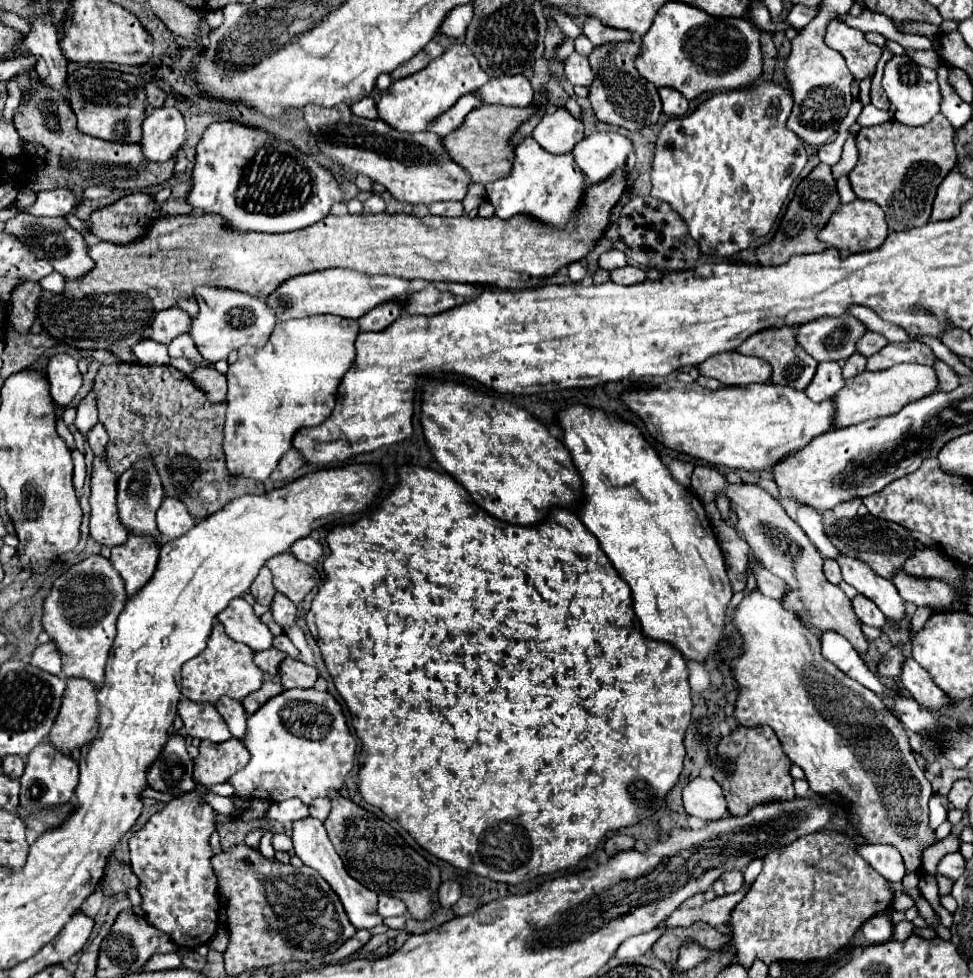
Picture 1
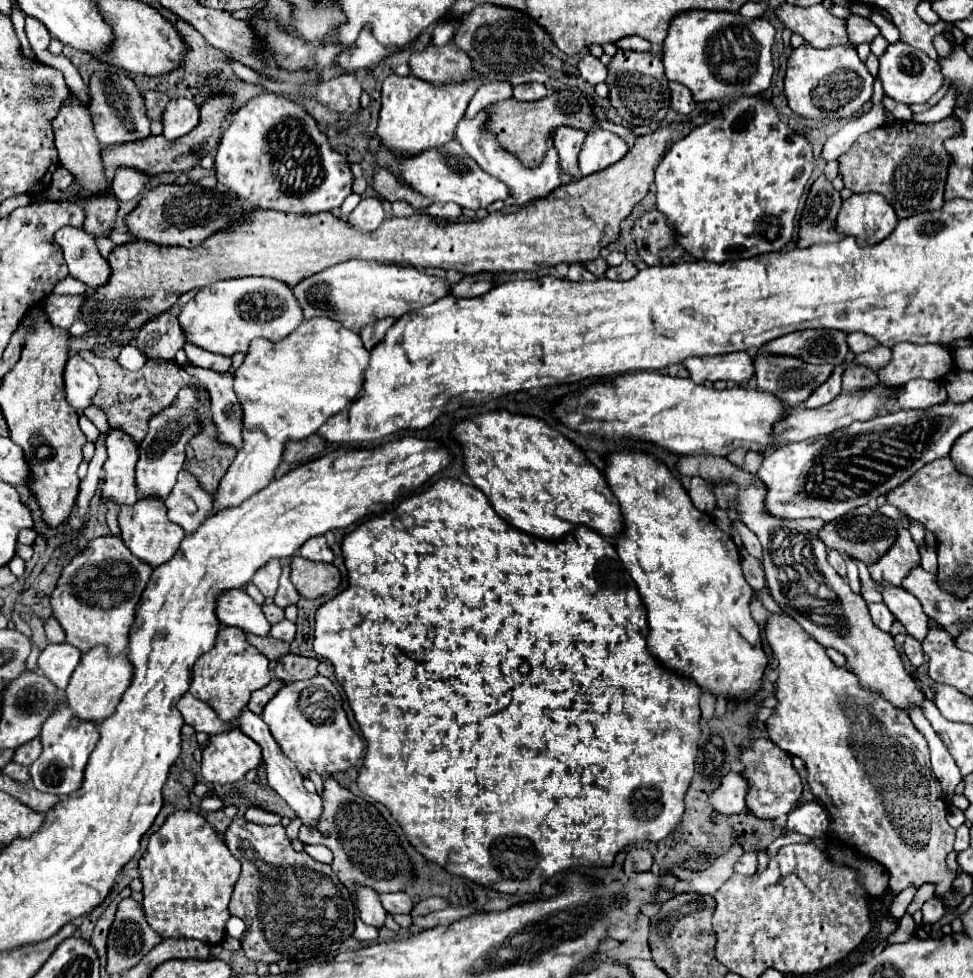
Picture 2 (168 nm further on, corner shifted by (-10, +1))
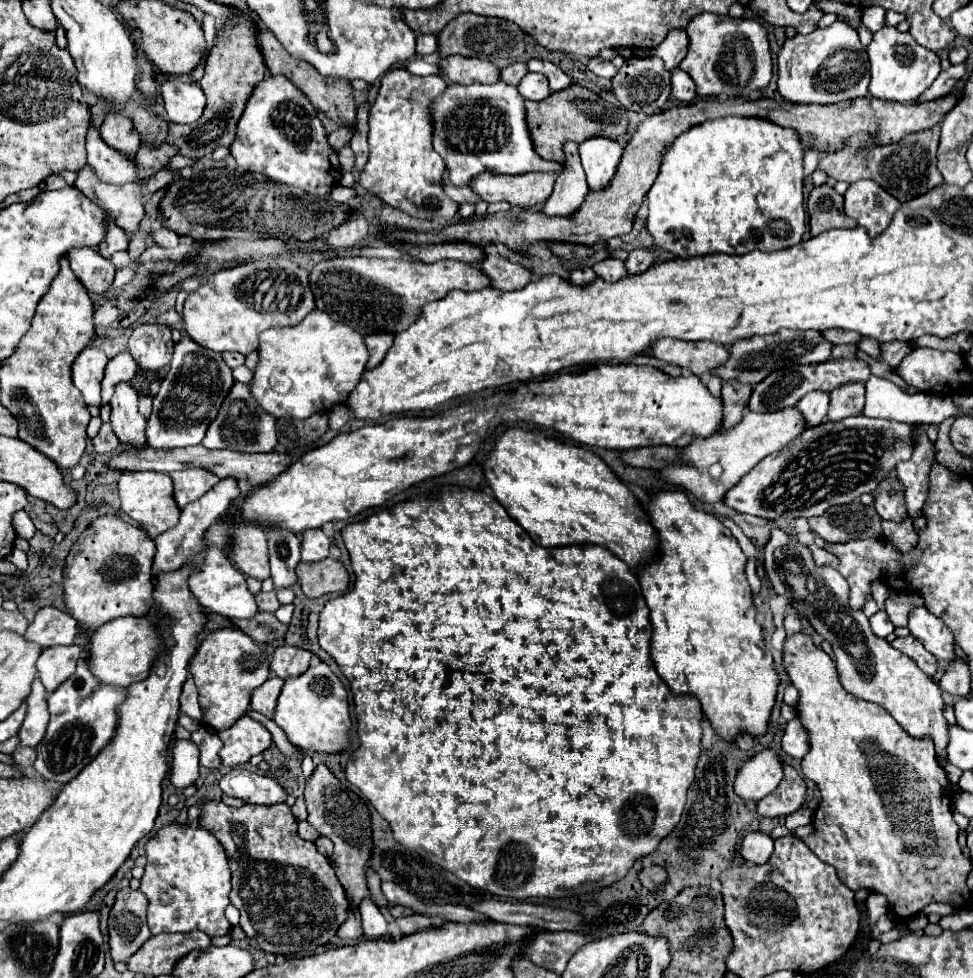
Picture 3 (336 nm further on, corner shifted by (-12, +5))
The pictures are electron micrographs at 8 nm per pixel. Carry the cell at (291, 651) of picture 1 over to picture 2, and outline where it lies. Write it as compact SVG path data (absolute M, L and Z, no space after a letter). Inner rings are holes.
M284 618L284 620L280 620L278 624L272 626L270 634L272 634L274 638L284 640L284 642L292 642L292 640L294 640L294 634L296 634L296 626L294 626L290 620Z

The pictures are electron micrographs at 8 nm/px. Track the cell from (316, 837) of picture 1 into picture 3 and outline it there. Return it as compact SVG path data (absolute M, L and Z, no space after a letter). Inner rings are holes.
M364 900L364 904L360 904L360 912L362 912L362 928L366 936L380 938L388 934L388 924L380 914L378 906L374 906L370 900Z

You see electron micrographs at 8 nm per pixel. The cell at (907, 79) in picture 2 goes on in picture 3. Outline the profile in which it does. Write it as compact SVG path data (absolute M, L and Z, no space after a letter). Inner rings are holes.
M882 28L874 34L870 46L866 48L870 58L870 94L888 102L914 102L940 74L940 58L936 52L916 44L908 32L898 32L896 28Z

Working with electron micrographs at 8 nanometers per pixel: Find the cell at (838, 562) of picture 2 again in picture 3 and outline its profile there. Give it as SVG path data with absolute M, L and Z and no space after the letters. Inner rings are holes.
M810 546L810 548L812 548L812 554L814 554L814 558L820 566L832 566L832 568L838 566L838 558L832 552L828 552L824 548L818 548L818 546Z

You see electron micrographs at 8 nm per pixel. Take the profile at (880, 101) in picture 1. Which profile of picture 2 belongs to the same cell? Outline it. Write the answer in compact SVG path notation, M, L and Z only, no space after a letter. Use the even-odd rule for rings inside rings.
M884 98L884 108L886 108L894 118L898 118L898 120L910 120L910 118L912 118L912 110L910 110L910 106L898 104L898 102L894 102L894 100Z

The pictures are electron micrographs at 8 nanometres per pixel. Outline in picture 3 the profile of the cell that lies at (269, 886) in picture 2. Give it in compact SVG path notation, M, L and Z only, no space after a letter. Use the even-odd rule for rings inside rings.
M204 802L200 824L220 840L228 854L232 870L230 902L240 910L240 926L256 950L282 954L286 958L304 958L326 946L336 936L348 914L346 892L338 882L330 860L318 854L312 842L306 842L298 836L298 822L286 804L244 804L242 808L230 808L220 802Z

